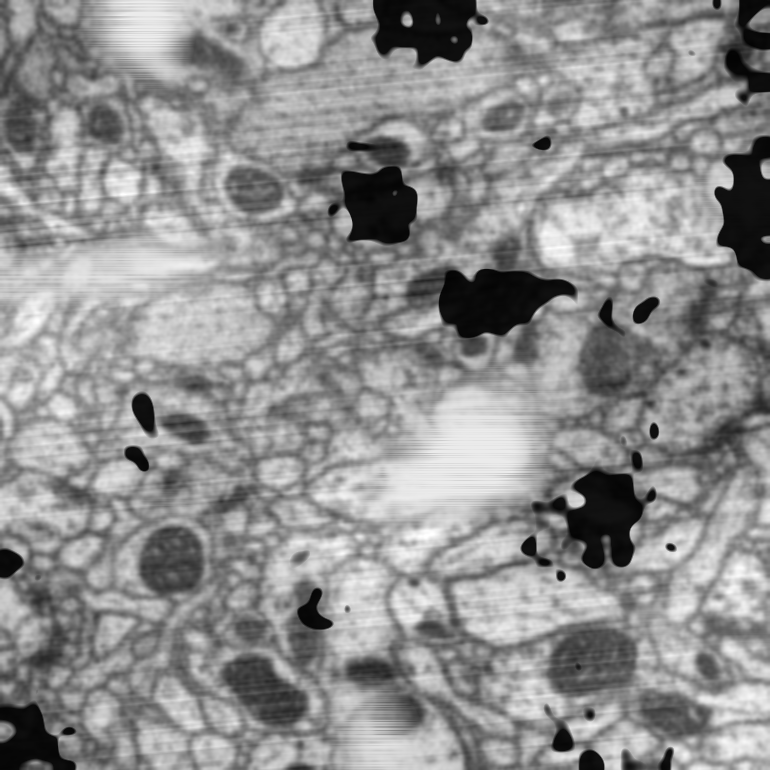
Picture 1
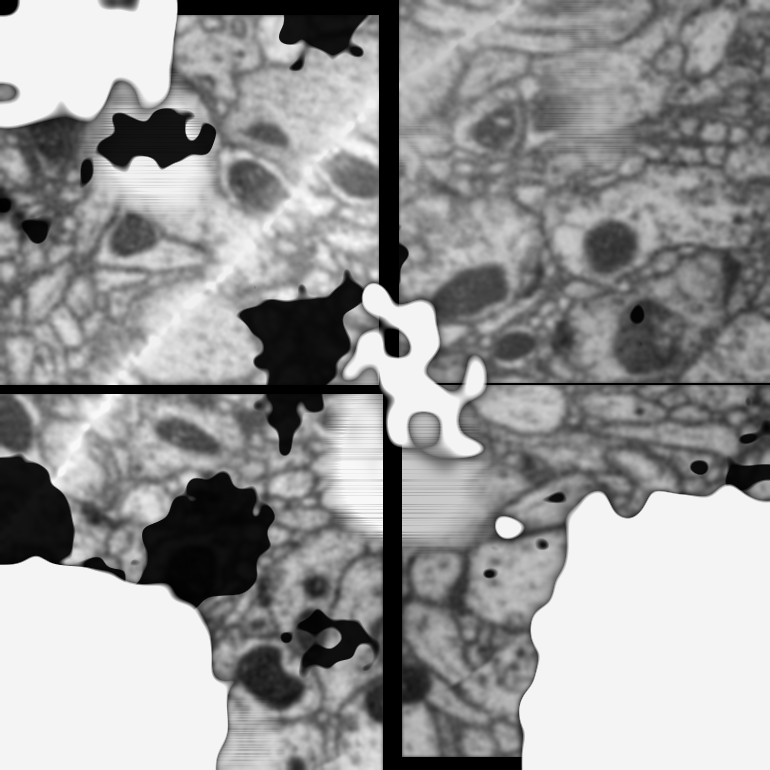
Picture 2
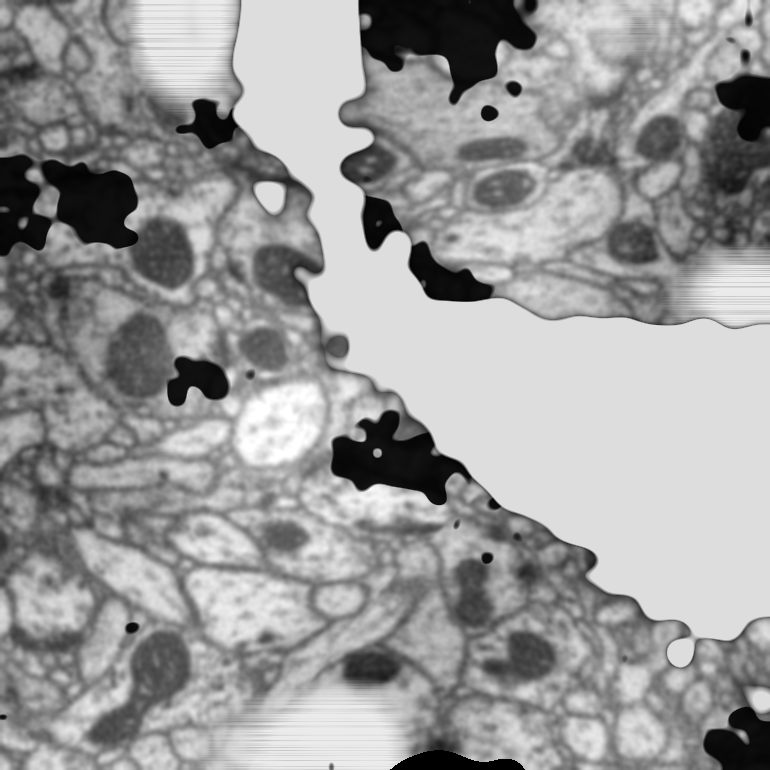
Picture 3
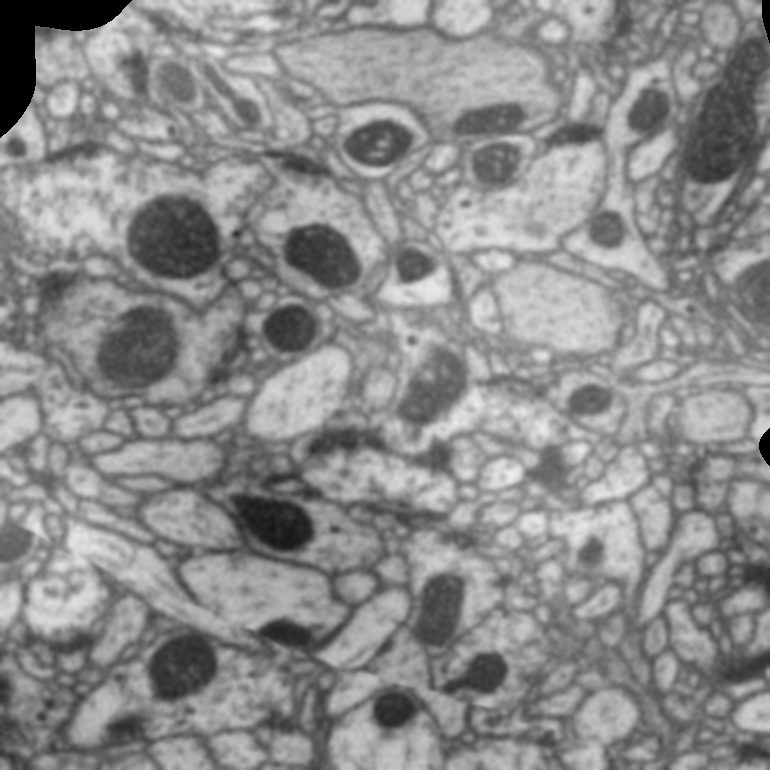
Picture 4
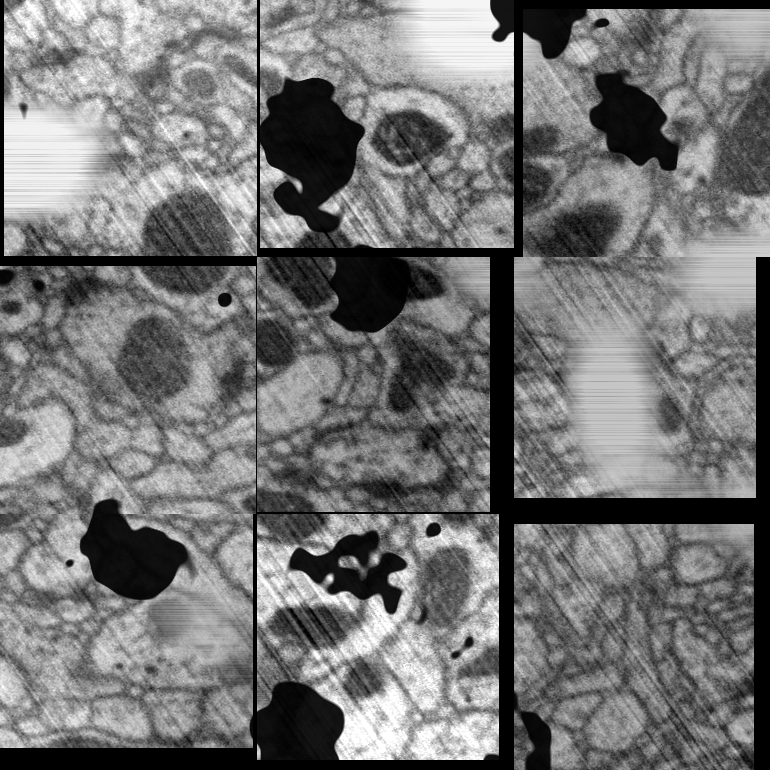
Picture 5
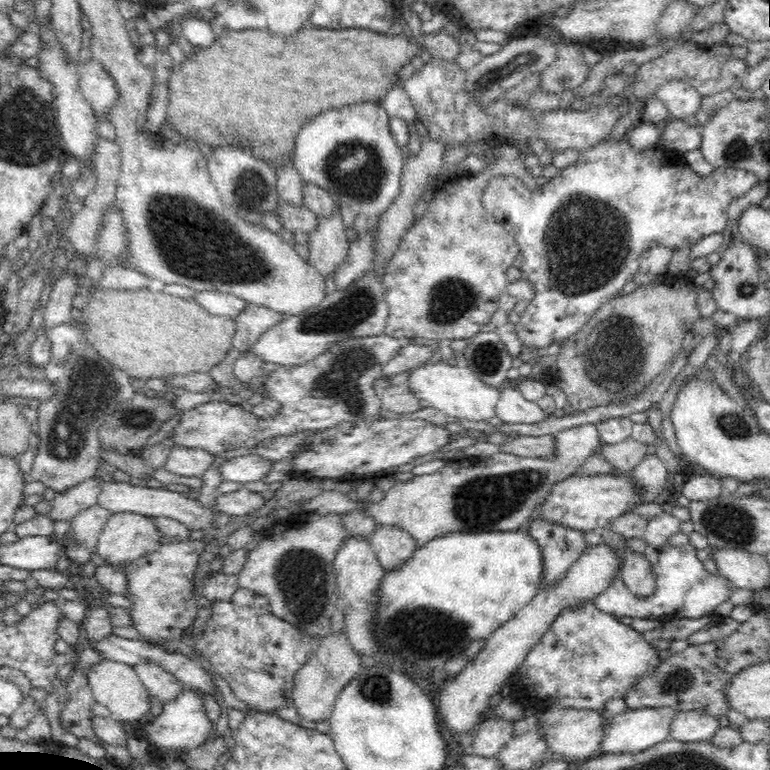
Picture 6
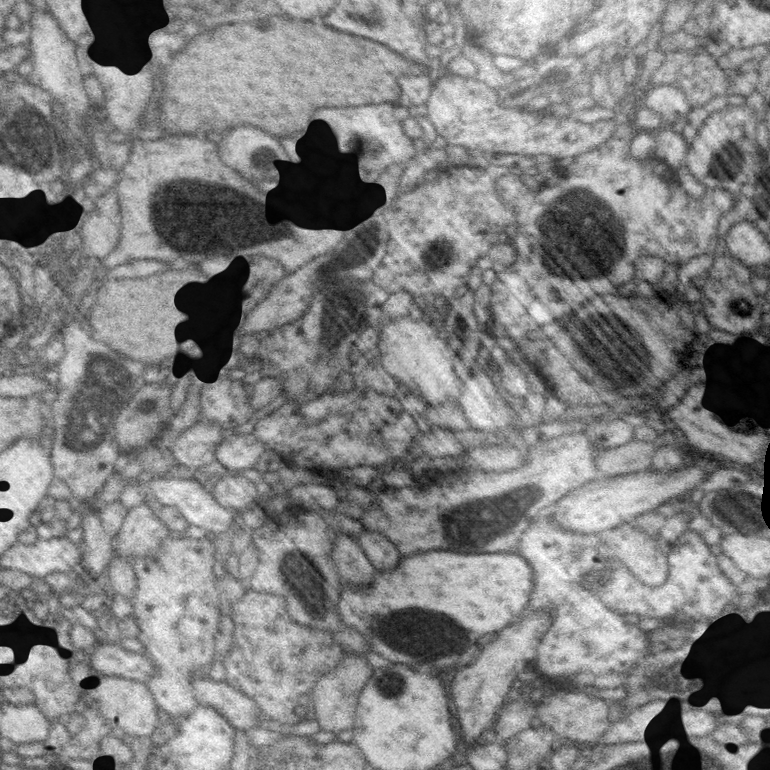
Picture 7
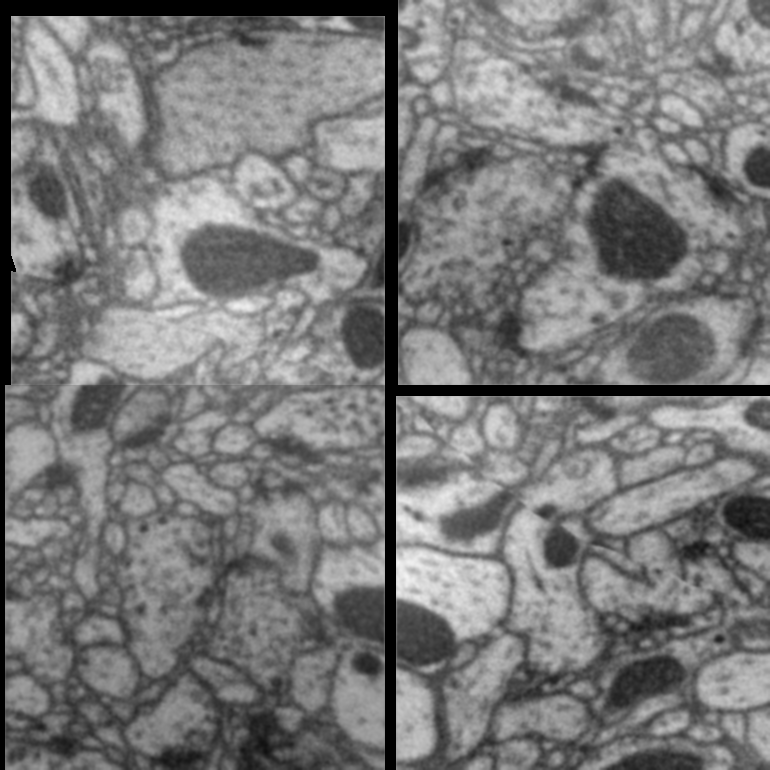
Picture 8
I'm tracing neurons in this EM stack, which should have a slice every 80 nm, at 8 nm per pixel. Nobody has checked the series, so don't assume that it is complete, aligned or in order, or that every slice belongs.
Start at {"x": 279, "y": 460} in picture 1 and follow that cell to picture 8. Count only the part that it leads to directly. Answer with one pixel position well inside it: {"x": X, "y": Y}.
{"x": 236, "y": 439}

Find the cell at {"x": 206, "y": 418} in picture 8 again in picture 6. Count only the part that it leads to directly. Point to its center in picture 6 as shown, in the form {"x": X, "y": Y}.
{"x": 188, "y": 462}

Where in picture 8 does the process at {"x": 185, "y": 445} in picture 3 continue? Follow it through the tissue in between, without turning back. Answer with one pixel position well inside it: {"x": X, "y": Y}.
{"x": 500, "y": 428}

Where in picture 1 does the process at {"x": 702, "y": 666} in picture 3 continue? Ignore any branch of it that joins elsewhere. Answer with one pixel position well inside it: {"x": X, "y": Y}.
{"x": 112, "y": 629}

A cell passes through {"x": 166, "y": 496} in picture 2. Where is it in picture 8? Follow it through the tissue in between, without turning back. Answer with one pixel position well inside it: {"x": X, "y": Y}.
{"x": 190, "y": 486}

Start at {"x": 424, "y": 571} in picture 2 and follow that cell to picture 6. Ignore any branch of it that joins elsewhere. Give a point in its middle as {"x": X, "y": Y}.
{"x": 394, "y": 549}

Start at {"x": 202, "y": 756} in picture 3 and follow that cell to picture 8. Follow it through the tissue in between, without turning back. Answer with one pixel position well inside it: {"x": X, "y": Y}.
{"x": 515, "y": 758}

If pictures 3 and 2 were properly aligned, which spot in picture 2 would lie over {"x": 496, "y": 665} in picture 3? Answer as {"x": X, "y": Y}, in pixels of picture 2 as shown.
{"x": 291, "y": 683}

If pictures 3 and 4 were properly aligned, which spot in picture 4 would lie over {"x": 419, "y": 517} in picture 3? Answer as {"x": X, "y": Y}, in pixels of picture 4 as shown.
{"x": 424, "y": 508}

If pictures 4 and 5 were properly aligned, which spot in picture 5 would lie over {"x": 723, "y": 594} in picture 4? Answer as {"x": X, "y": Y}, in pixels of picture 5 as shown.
{"x": 720, "y": 618}

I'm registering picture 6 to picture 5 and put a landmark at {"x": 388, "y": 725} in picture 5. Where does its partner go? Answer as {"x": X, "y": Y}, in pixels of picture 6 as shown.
{"x": 353, "y": 738}

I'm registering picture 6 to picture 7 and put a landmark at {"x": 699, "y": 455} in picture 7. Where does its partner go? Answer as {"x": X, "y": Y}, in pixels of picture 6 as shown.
{"x": 682, "y": 456}

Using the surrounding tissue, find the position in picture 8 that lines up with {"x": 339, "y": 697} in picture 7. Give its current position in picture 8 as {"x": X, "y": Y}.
{"x": 315, "y": 674}

